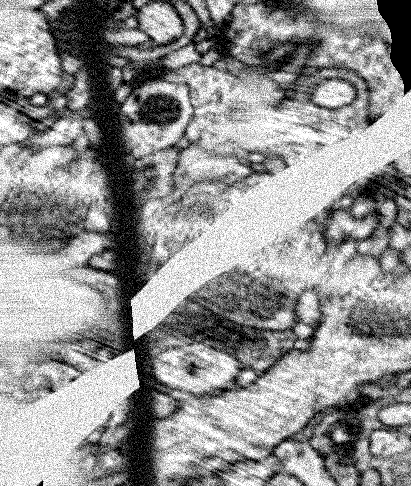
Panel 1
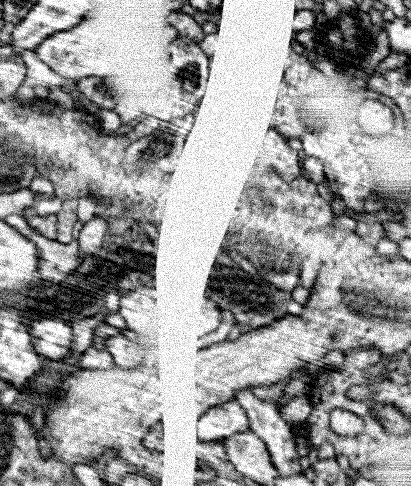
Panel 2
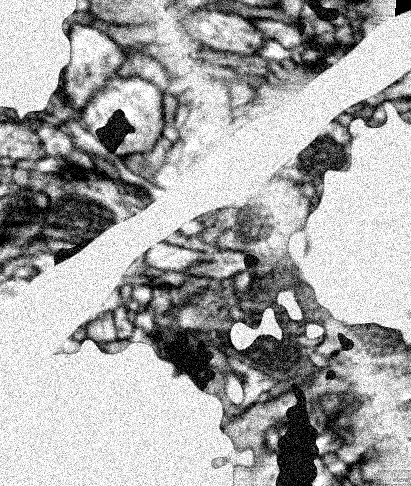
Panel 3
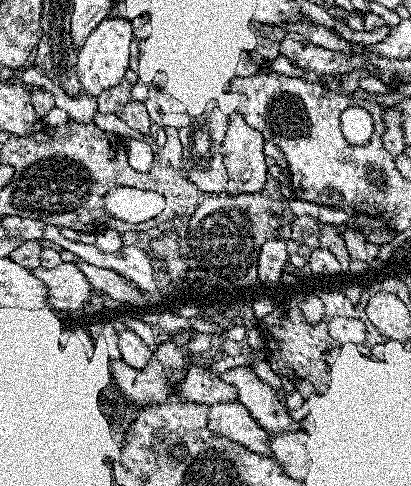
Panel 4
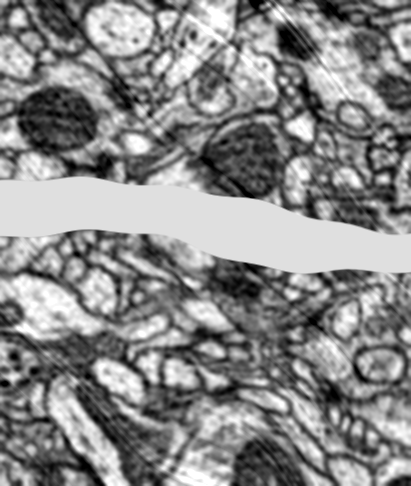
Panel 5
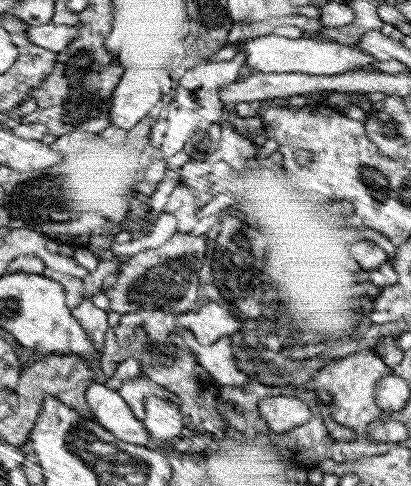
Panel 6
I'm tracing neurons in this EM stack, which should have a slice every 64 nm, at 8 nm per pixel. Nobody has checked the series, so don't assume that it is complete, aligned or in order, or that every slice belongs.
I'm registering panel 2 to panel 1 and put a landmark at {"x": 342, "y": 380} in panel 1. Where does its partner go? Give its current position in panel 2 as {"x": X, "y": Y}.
{"x": 320, "y": 348}

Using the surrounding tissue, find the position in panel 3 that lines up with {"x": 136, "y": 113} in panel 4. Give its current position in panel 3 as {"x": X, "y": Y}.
{"x": 167, "y": 174}

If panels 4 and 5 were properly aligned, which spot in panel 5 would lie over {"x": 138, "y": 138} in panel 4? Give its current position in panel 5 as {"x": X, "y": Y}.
{"x": 143, "y": 97}

